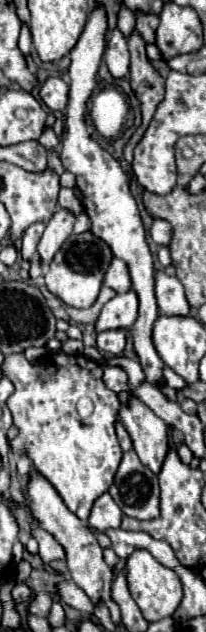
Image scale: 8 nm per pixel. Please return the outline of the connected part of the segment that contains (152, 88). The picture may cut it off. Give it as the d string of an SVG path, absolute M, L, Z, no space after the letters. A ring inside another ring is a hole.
M133 29L133 33L127 37L127 45L129 45L129 53L131 53L131 89L135 91L137 99L141 101L141 115L143 115L141 127L131 135L131 139L127 141L127 145L123 149L125 161L131 163L135 145L141 141L145 129L149 127L149 121L153 119L157 105L165 97L165 79L149 63L147 55L145 55L145 41L137 33L137 29Z

